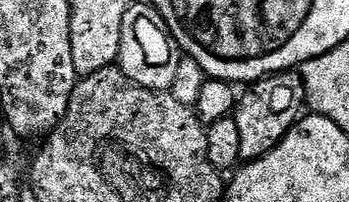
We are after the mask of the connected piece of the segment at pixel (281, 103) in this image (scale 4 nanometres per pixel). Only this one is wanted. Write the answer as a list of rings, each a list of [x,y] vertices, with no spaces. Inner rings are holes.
[[[284,72],[273,74],[259,79],[250,87],[247,95],[238,99],[233,115],[239,135],[241,135],[241,159],[244,163],[255,162],[261,156],[265,156],[299,121],[305,110],[306,88],[299,72]]]

